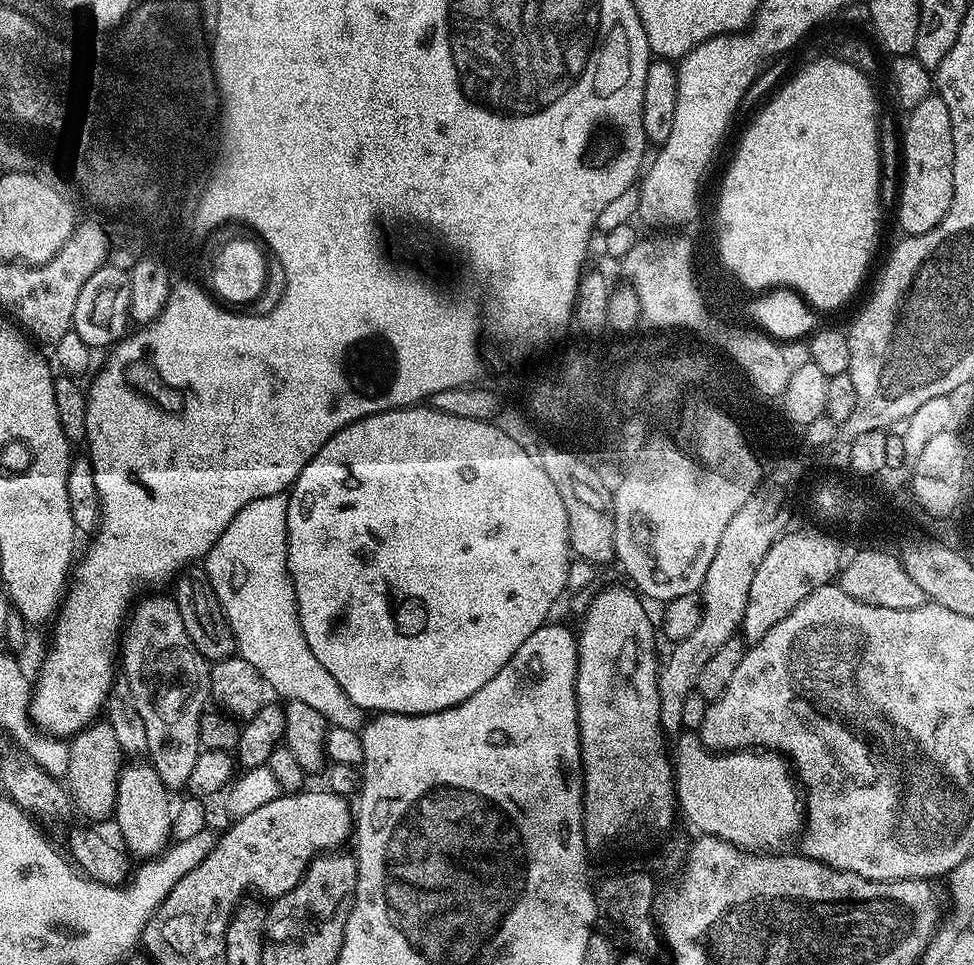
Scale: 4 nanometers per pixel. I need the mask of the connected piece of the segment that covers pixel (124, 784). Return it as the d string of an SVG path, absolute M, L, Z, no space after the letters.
M128 762L121 767L120 777L118 778L118 790L116 791L116 811L114 821L116 828L120 831L123 847L133 856L144 856L140 858L155 858L164 849L169 847L172 835L172 822L174 815L174 804L168 801L170 789L164 785L162 778L158 778L158 770L152 768L148 762Z

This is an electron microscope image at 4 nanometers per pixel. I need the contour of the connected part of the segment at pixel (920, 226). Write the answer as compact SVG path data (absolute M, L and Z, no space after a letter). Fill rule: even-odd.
M930 94L918 102L907 113L908 125L904 128L904 181L900 184L900 209L896 212L896 220L900 223L901 233L909 236L926 234L946 218L946 210L950 210L950 198L954 198L954 138L950 126L950 110L946 110L946 102L942 102L939 94Z

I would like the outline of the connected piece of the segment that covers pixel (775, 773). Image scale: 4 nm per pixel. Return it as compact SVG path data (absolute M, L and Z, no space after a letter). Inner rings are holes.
M692 730L685 731L679 739L680 738L680 753L678 753L677 756L674 756L674 787L676 790L676 803L679 811L682 813L682 816L684 812L685 818L697 828L695 830L697 833L706 836L717 836L718 838L733 844L735 848L742 848L746 852L764 854L769 850L783 849L780 847L782 847L792 835L795 837L797 833L801 831L802 825L806 819L806 804L802 799L801 789L798 787L797 781L794 779L793 769L790 767L789 761L785 759L781 753L773 752L771 750L737 750L734 752L717 752L713 749L705 748L704 745L700 743L699 735Z

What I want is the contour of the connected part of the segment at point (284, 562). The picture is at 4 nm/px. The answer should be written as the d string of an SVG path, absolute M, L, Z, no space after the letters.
M287 495L267 496L250 502L250 506L243 508L230 522L230 526L226 526L203 561L202 567L208 571L206 583L222 606L224 617L236 639L238 656L254 666L268 688L270 686L280 694L283 697L281 699L300 701L313 707L327 718L331 727L359 731L366 720L363 709L352 703L346 692L334 681L330 670L326 670L326 666L322 666L322 662L314 658L314 650L310 650L302 634L292 576L288 572L289 523Z

